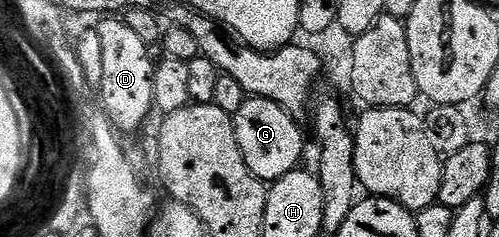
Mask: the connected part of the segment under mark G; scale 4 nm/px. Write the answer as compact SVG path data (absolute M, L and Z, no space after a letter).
M255 97L245 98L244 104L238 109L234 116L236 125L236 140L238 149L256 179L263 179L265 184L271 185L276 180L286 177L286 173L297 170L301 166L300 158L304 155L304 135L300 132L297 120L286 109L279 107L269 99L258 99Z

